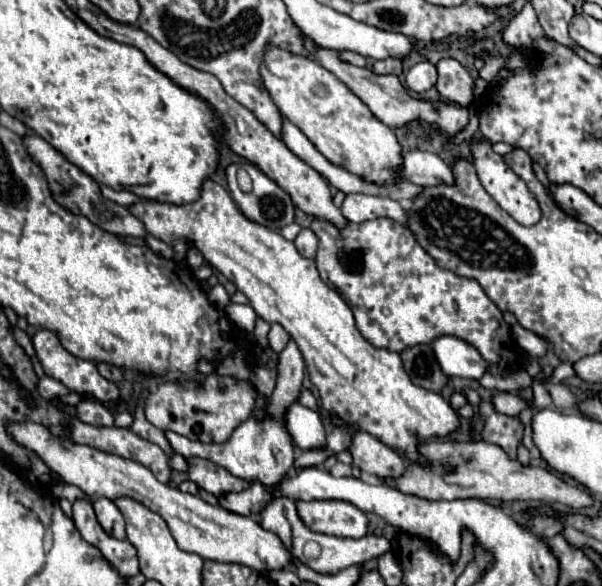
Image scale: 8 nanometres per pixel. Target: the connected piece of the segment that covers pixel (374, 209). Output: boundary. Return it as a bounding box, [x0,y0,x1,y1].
[342,194,406,226]

